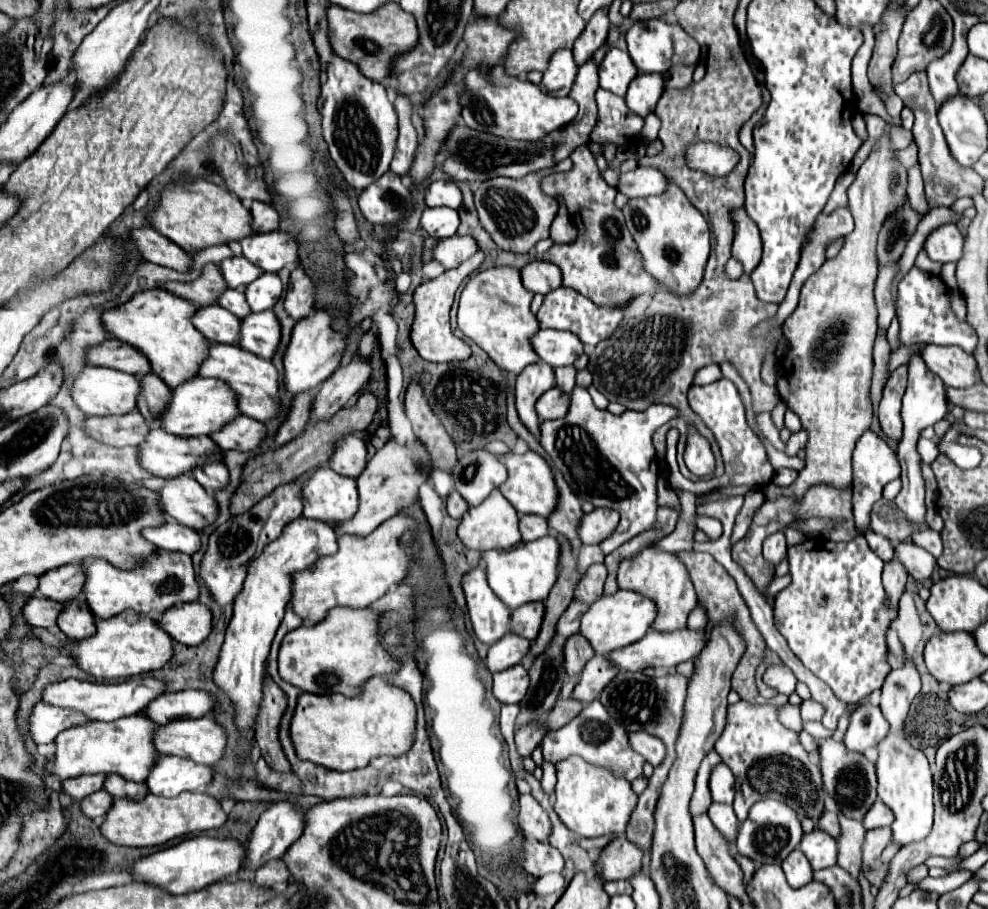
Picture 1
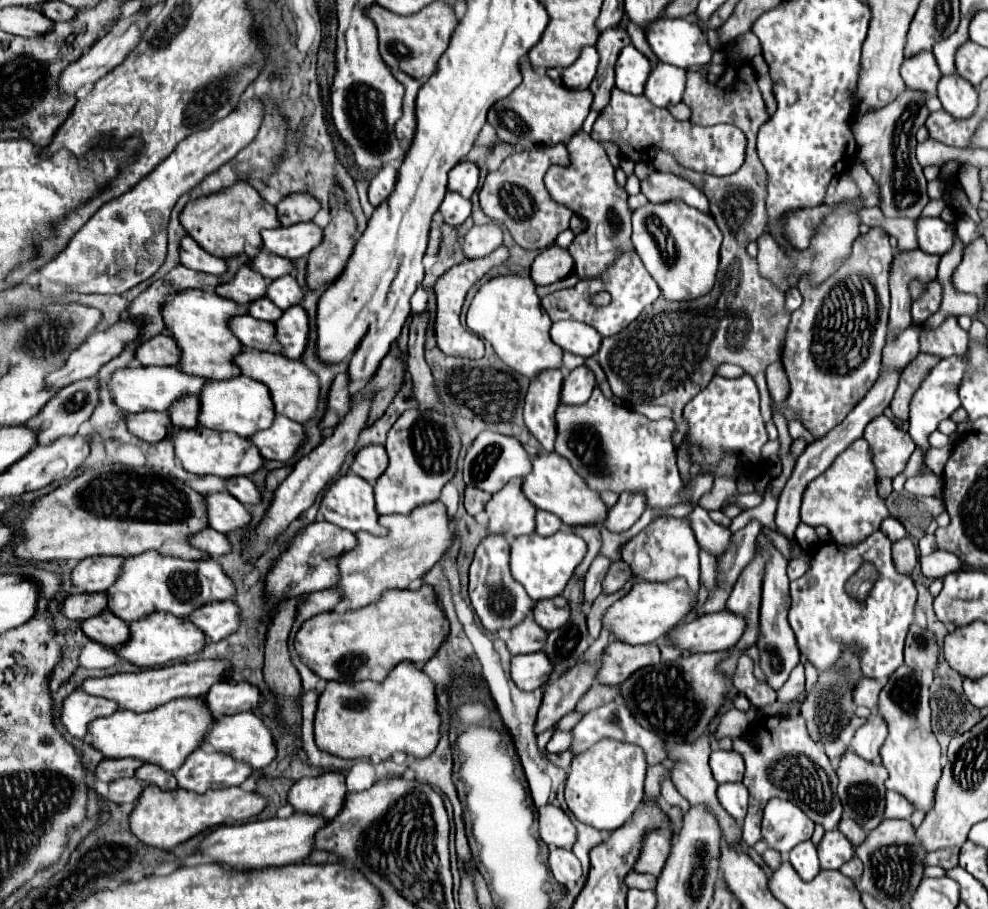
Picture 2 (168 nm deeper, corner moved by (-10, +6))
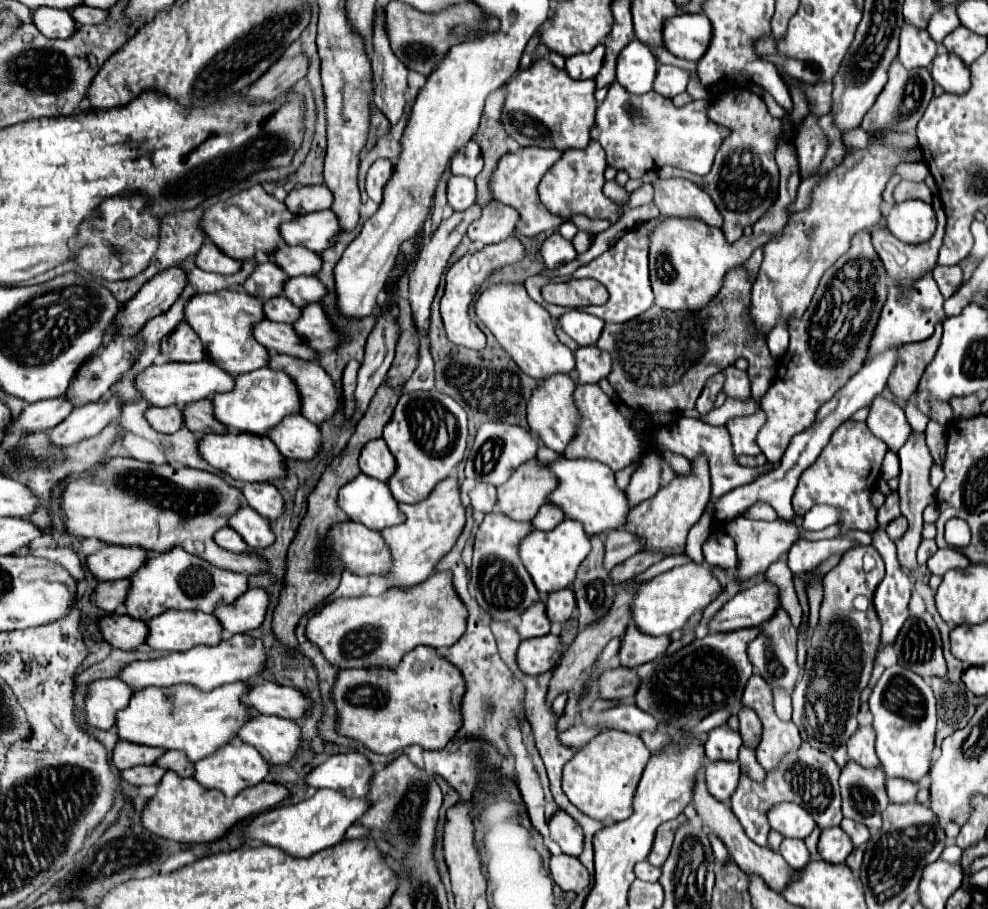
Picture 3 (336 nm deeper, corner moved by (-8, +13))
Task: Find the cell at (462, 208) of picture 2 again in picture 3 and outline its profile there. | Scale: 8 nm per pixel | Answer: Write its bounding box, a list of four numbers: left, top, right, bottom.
[448,177,476,211]

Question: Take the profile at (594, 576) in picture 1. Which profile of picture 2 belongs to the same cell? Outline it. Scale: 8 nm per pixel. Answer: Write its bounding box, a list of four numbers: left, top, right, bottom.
[602,560,634,594]

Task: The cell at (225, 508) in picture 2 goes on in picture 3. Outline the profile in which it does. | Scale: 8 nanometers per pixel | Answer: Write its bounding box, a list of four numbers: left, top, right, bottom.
[228,503,274,547]

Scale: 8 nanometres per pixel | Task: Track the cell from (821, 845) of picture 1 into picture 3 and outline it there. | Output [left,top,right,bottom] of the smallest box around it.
[818,827,854,863]

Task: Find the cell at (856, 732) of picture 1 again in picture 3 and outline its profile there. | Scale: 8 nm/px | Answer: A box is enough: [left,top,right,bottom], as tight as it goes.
[848,725,880,767]

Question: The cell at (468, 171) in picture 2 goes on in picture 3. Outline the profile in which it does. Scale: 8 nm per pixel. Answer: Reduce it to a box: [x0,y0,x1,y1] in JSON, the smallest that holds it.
[452,141,482,179]

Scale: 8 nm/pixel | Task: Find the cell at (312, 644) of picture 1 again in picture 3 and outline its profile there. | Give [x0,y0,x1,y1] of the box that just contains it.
[306,571,466,669]

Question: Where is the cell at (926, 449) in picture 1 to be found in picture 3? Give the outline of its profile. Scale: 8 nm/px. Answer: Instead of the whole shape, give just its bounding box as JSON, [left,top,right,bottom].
[924,421,946,465]

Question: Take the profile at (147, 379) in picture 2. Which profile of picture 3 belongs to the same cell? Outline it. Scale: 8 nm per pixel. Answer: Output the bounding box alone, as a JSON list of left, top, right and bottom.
[134,359,234,409]

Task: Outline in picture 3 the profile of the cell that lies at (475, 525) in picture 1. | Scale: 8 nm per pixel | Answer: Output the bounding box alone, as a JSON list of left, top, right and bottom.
[496,459,556,521]

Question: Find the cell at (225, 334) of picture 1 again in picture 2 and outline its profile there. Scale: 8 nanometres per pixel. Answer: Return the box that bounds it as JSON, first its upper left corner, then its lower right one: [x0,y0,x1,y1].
[230,314,282,352]

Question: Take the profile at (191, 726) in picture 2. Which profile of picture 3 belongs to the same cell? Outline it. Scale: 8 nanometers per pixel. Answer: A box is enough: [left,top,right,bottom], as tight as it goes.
[116,683,250,761]

